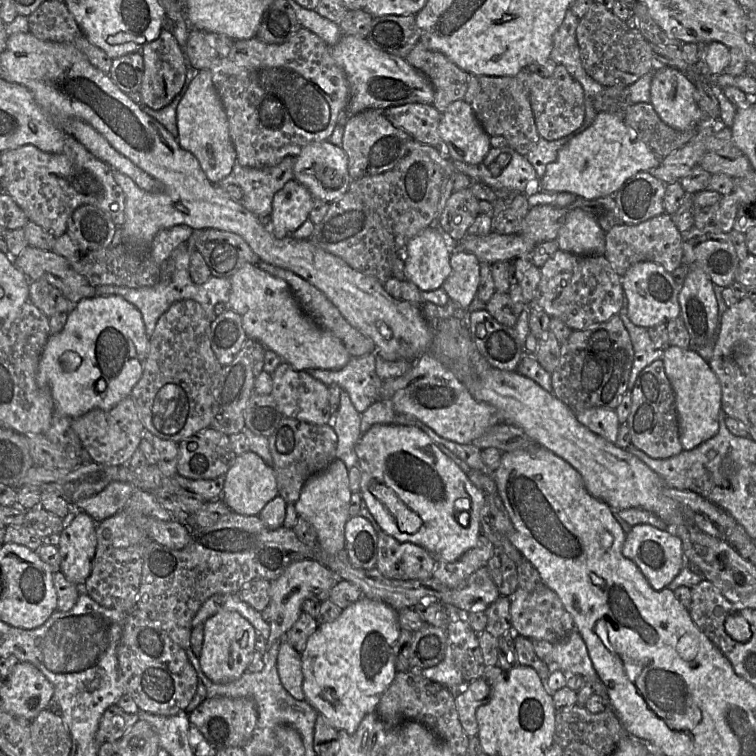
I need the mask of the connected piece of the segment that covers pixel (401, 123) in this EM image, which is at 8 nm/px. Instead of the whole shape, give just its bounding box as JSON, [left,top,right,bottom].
[382,103,441,148]

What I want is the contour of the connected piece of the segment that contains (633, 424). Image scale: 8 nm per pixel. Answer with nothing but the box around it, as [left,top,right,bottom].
[626,360,682,459]

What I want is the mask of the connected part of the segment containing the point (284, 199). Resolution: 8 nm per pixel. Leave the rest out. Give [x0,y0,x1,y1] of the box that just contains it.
[269,179,313,239]

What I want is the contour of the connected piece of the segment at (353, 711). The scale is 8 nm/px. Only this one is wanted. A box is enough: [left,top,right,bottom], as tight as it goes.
[301,596,400,734]

